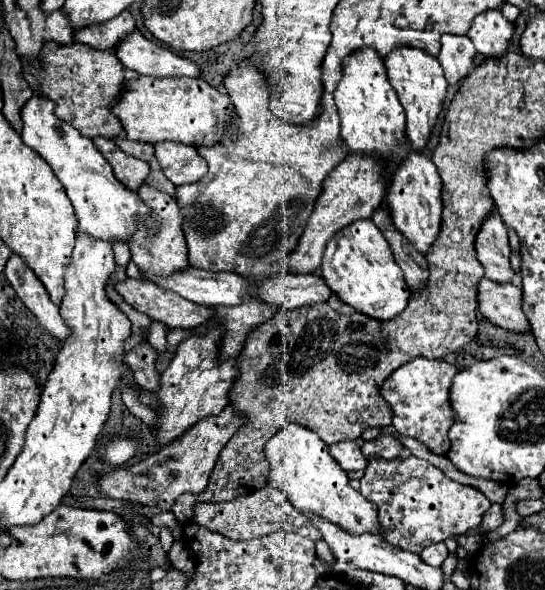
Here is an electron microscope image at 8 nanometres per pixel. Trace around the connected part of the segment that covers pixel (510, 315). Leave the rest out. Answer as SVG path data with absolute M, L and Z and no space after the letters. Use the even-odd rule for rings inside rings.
M481 278L477 286L477 302L479 312L493 324L515 332L525 332L529 328L529 322L521 310L519 286L513 286L511 282L495 284L493 280Z

